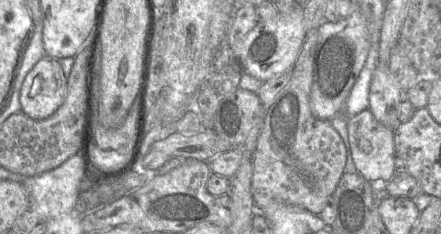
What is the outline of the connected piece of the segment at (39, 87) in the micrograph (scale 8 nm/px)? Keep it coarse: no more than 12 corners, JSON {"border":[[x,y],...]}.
{"border":[[45,55],[23,81],[21,111],[36,120],[65,101],[59,59]]}

